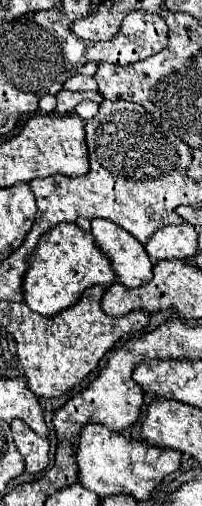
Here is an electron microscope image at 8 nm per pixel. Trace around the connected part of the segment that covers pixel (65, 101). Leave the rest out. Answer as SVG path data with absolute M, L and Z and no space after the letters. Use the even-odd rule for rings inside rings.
M60 90L58 92L58 106L56 106L56 112L60 114L72 114L74 108L84 102L84 100L90 100L90 102L102 102L102 96L96 94L96 92L68 92L68 90Z

